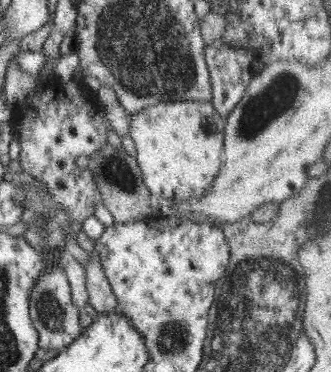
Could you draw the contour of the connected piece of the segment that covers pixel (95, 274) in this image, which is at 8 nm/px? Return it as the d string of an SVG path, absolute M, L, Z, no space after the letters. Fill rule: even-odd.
M90 257L86 269L86 290L88 302L99 316L113 314L119 310L112 287L105 275L101 262Z

